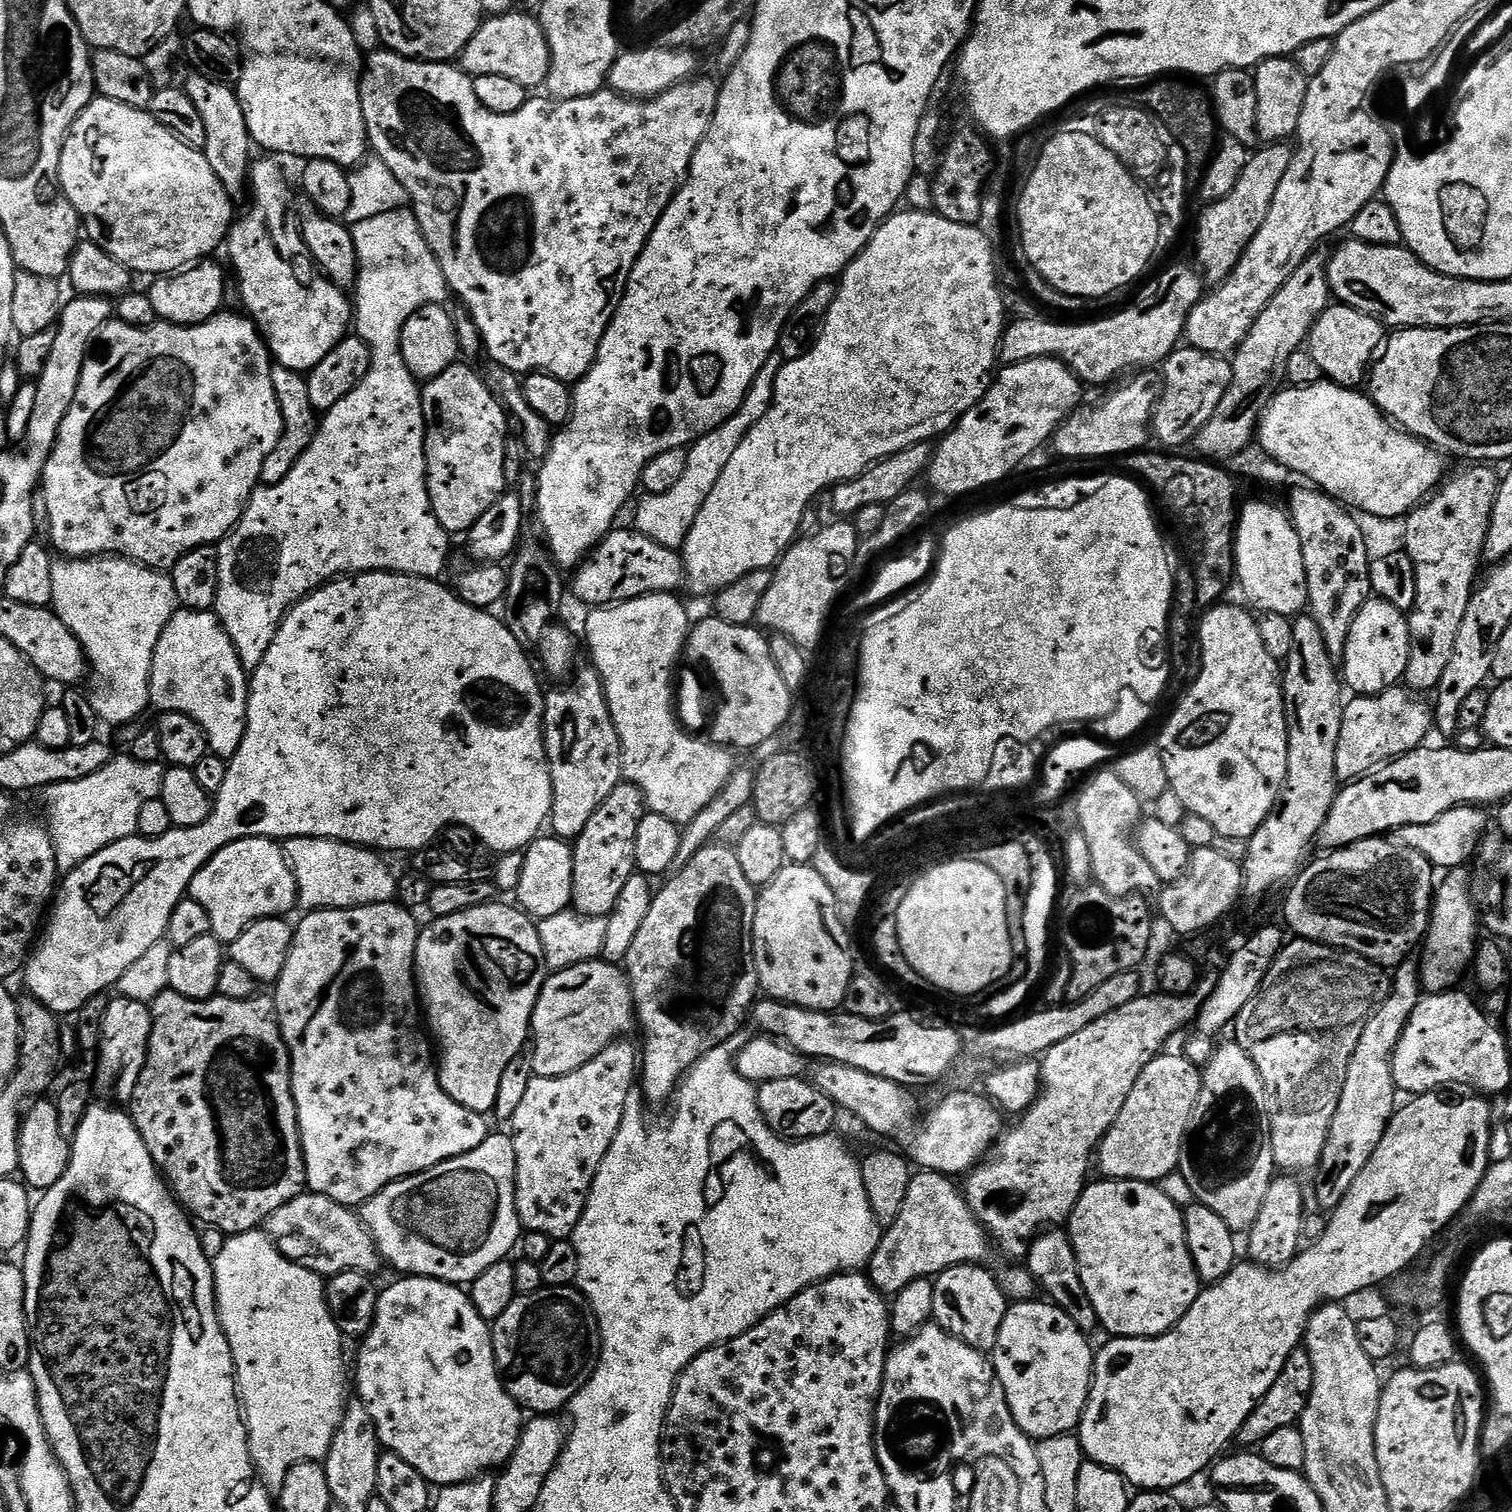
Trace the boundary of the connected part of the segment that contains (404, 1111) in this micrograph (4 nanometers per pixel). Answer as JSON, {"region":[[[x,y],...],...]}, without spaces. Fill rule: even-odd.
{"region":[[[399,902],[309,911],[301,918],[300,925],[298,923],[295,925],[286,966],[282,966],[282,974],[274,982],[276,1017],[280,1019],[280,1034],[284,1037],[284,1045],[288,1047],[288,1057],[292,1059],[292,1093],[304,1151],[304,1169],[308,1179],[306,1188],[309,1193],[325,1196],[339,1204],[349,1206],[364,1204],[370,1198],[374,1198],[374,1194],[378,1194],[394,1182],[430,1170],[470,1150],[478,1150],[478,1146],[482,1146],[482,1142],[486,1142],[486,1138],[490,1135],[490,1128],[484,1121],[487,1119],[481,1113],[466,1110],[466,1106],[454,1102],[454,1098],[450,1098],[450,1094],[446,1094],[446,1090],[442,1090],[440,1085],[440,1073],[437,1061],[434,1059],[434,1048],[422,1027],[422,1008],[418,1003],[418,985],[414,969],[416,943],[420,937],[421,925],[416,924],[412,916],[415,915]]]}

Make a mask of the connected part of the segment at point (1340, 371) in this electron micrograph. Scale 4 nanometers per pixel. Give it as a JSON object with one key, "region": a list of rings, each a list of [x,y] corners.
{"region":[[[1336,302],[1317,318],[1316,325],[1308,334],[1306,348],[1314,362],[1322,366],[1325,377],[1331,383],[1341,384],[1343,388],[1356,388],[1365,383],[1370,365],[1385,340],[1386,328],[1380,321],[1348,304]]]}

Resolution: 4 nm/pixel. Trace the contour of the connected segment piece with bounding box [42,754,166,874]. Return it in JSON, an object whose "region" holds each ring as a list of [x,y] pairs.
{"region":[[[116,754],[113,755],[110,763],[102,766],[102,770],[98,770],[98,774],[90,774],[90,778],[78,778],[78,782],[51,784],[49,788],[43,789],[42,796],[48,803],[46,827],[48,837],[52,839],[54,846],[57,869],[64,874],[72,872],[82,862],[86,862],[86,858],[94,858],[94,854],[106,850],[106,846],[137,835],[138,814],[146,802],[160,799],[165,771],[163,763],[147,764],[138,762],[131,754],[124,754],[124,756]]]}

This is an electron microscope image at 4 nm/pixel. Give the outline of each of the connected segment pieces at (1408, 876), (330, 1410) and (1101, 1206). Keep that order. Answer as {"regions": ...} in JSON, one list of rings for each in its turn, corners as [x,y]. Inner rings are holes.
{"regions":[[[[1373,838],[1337,848],[1321,860],[1314,860],[1291,881],[1292,889],[1284,900],[1283,923],[1292,927],[1299,939],[1318,940],[1381,966],[1399,965],[1409,955],[1407,952],[1425,939],[1434,899],[1434,869],[1418,850],[1395,844],[1391,838]]],[[[267,1231],[239,1232],[237,1236],[228,1236],[222,1246],[222,1252],[214,1259],[214,1275],[216,1277],[216,1310],[224,1338],[232,1351],[232,1363],[234,1365],[234,1384],[238,1389],[238,1395],[243,1411],[246,1413],[248,1425],[248,1455],[251,1463],[256,1465],[259,1479],[263,1487],[268,1490],[279,1490],[286,1478],[288,1471],[302,1460],[315,1460],[322,1462],[328,1457],[330,1442],[334,1442],[334,1434],[344,1417],[344,1409],[350,1400],[350,1368],[344,1365],[344,1344],[346,1337],[340,1333],[334,1318],[328,1309],[328,1294],[325,1281],[316,1272],[309,1268],[295,1264],[281,1254],[272,1237]]],[[[1100,1178],[1098,1180],[1096,1188],[1094,1186],[1095,1183],[1092,1182],[1084,1185],[1084,1192],[1078,1198],[1071,1216],[1066,1221],[1066,1231],[1072,1239],[1074,1254],[1078,1258],[1078,1270],[1082,1274],[1082,1286],[1086,1286],[1086,1294],[1096,1311],[1099,1327],[1101,1329],[1105,1328],[1109,1332],[1107,1335],[1112,1338],[1119,1338],[1121,1336],[1151,1338],[1166,1334],[1186,1314],[1186,1310],[1190,1310],[1190,1306],[1194,1306],[1194,1302],[1202,1291],[1202,1281],[1200,1275],[1196,1272],[1196,1263],[1192,1261],[1192,1255],[1186,1242],[1183,1211],[1177,1206],[1175,1199],[1169,1193],[1167,1196],[1163,1192],[1163,1190],[1165,1191],[1163,1187],[1147,1180],[1109,1180],[1107,1178]]]]}

